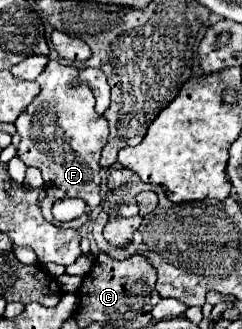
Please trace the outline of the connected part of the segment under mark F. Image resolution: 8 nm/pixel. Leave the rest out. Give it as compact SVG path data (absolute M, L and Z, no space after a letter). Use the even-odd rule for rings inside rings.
M50 59L44 71L38 75L36 83L40 85L40 93L32 99L28 109L24 109L18 117L16 131L20 133L22 141L18 145L18 155L28 167L38 167L44 177L44 189L48 191L50 199L64 199L64 197L80 197L88 203L86 214L70 222L60 222L52 216L52 203L48 203L48 197L40 203L40 211L43 217L53 225L62 228L78 229L88 213L92 213L100 203L100 153L108 141L108 121L94 111L94 95L86 83L74 85L74 79L78 77L78 67L64 65L56 59Z

